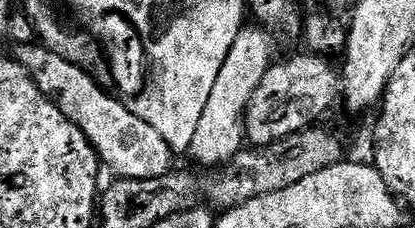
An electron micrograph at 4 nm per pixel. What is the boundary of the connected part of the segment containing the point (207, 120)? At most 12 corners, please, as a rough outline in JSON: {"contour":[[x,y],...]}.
{"contour":[[245,25],[191,136],[190,158],[223,167],[274,65],[271,34]]}

